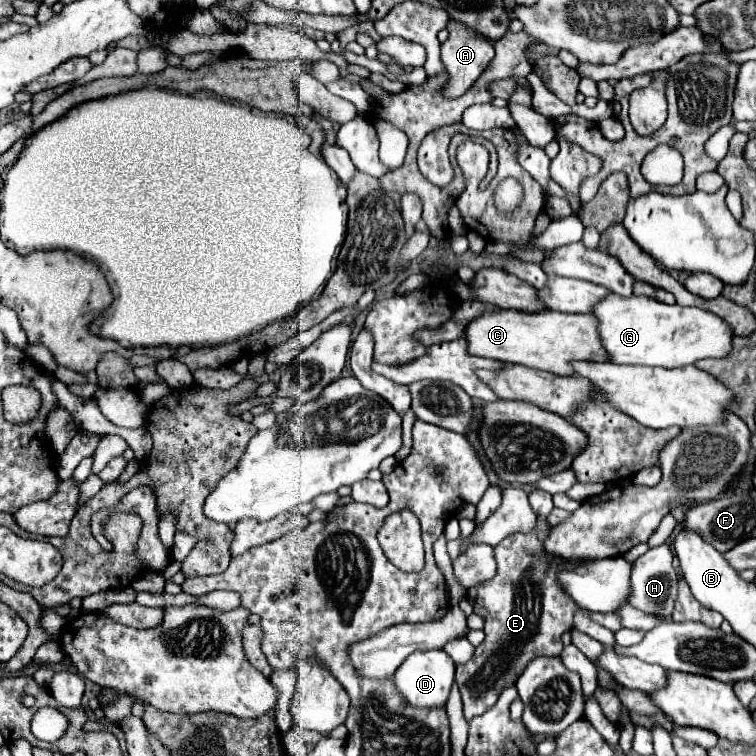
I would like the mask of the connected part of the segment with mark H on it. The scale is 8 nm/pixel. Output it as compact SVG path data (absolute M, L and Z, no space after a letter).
M660 544L656 548L650 548L646 554L642 554L638 560L632 564L632 596L630 596L630 606L648 612L648 614L658 614L664 616L666 620L672 618L672 608L674 600L678 594L678 574L672 568L672 550L668 544Z

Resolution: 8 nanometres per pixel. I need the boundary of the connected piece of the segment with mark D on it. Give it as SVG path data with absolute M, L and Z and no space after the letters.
M428 650L428 652L414 652L404 660L404 664L394 674L394 684L398 692L408 700L412 706L422 708L438 708L444 706L450 694L450 686L454 684L454 660L444 650Z

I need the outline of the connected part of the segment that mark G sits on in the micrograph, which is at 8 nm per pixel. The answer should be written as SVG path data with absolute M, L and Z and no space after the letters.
M608 294L600 304L594 308L594 316L598 318L600 338L604 348L610 354L610 360L616 364L642 364L642 366L660 366L660 368L680 368L688 364L696 364L704 358L724 358L732 352L732 338L734 332L724 324L724 320L708 310L702 308L684 308L684 306L668 306L648 296L616 296Z

